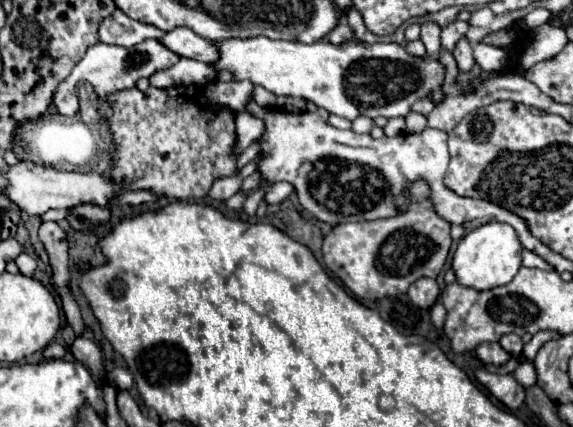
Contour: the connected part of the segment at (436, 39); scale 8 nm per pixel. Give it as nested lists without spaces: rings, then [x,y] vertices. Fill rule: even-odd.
[[[424,22],[422,26],[422,34],[420,34],[420,40],[424,42],[426,46],[426,52],[430,58],[438,58],[438,52],[440,52],[440,26],[436,22]]]

